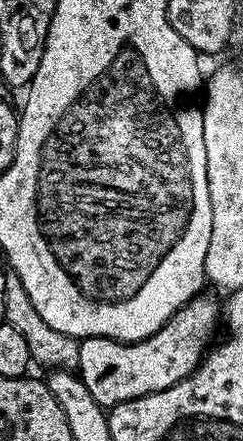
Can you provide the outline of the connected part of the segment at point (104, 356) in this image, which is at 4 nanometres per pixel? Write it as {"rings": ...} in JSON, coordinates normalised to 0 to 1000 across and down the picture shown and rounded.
{"rings":[[[844,676],[790,678],[634,760],[572,778],[486,778],[477,769],[329,771],[313,839],[412,923],[449,927],[514,905],[687,882],[827,830],[835,807],[881,776],[877,757],[901,751],[901,687]]]}

